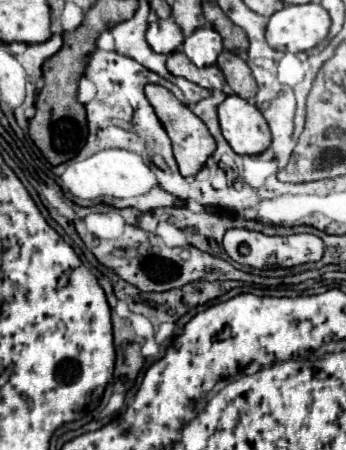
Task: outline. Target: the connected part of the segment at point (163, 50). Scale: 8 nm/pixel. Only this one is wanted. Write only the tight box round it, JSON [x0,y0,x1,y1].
[146,18,184,54]

